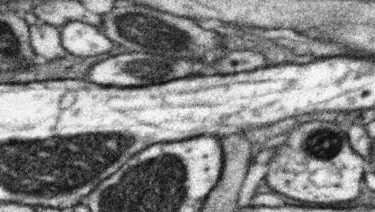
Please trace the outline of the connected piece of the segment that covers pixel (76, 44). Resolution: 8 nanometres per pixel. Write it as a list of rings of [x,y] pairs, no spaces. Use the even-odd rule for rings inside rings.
[[[80,21],[65,23],[61,27],[61,44],[72,55],[92,57],[108,53],[113,48],[112,40],[96,26]]]

